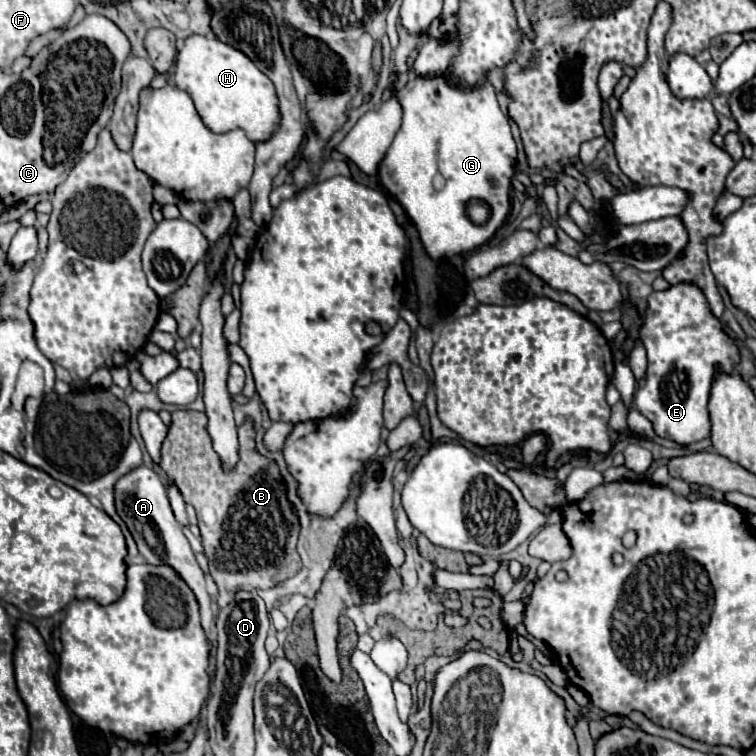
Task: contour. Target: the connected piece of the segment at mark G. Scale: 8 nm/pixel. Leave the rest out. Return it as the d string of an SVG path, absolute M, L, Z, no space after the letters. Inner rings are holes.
M444 76L438 78L410 78L408 84L398 92L402 104L402 126L396 132L384 160L380 162L382 186L402 204L408 218L416 224L420 240L430 258L454 256L470 252L482 246L500 226L492 214L488 222L474 224L466 216L466 202L472 198L484 200L494 212L498 208L510 208L510 178L516 172L516 144L510 132L506 114L500 110L494 86L484 82L478 88L450 86ZM442 176L442 188L434 186L434 178Z

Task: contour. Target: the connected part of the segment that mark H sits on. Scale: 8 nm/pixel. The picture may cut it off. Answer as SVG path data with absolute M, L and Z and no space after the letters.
M204 36L186 38L176 56L176 86L186 90L194 100L194 106L212 132L228 132L242 128L252 142L268 140L278 128L278 96L274 84L262 74L254 62L240 50Z

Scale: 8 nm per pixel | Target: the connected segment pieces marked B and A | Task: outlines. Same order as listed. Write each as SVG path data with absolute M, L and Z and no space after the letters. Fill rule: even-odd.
M172 412L172 424L160 452L160 468L178 486L184 502L196 508L210 574L218 586L218 606L226 606L230 600L234 600L238 590L272 588L278 582L292 578L302 568L296 552L300 520L286 496L286 482L278 464L272 458L256 452L256 428L252 418L246 418L242 426L238 426L240 460L232 472L222 468L218 454L212 450L206 424L208 418L204 412ZM228 510L234 510L234 524L224 530Z
M138 466L132 468L128 474L116 480L114 484L114 502L116 502L116 512L128 526L138 552L146 558L150 564L170 564L174 570L180 572L184 582L194 590L198 602L200 602L200 614L202 614L202 626L208 634L208 638L214 642L216 640L216 626L212 618L212 606L210 606L210 596L206 590L206 578L202 568L198 566L194 552L182 532L182 526L176 522L174 512L170 508L166 484L160 480L158 472L148 466Z

